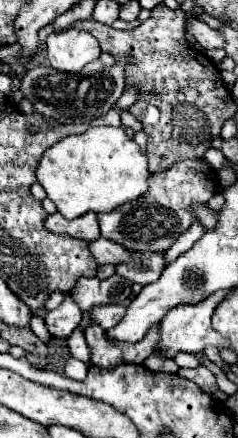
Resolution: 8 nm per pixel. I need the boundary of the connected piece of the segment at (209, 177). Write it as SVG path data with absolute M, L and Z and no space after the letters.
M203 158L179 162L177 166L173 166L173 170L165 170L161 174L149 176L149 190L141 198L135 198L133 202L121 204L117 210L99 214L97 218L99 218L99 226L101 226L101 236L121 244L127 250L135 250L135 252L165 252L165 250L171 248L175 238L179 238L191 226L193 216L189 214L189 206L193 202L207 202L217 190L219 190L217 174L213 172L213 168Z

